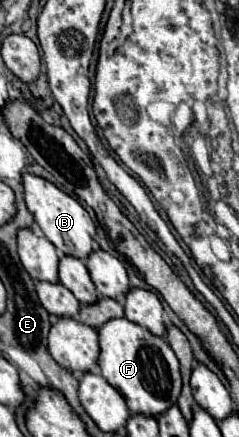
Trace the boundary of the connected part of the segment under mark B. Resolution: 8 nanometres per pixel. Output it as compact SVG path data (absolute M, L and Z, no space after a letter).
M22 174L22 184L24 184L26 206L32 212L34 220L38 222L42 234L58 248L58 252L74 258L86 258L92 252L92 236L96 226L90 214L84 210L84 206L76 198L64 194L60 188L56 188L52 182L40 176Z

